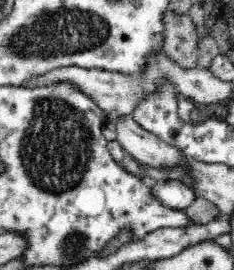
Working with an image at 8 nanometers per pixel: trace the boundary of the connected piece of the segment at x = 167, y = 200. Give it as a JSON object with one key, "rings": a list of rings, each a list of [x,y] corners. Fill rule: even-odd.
{"rings":[[[180,178],[155,181],[151,191],[162,205],[173,210],[186,210],[198,198],[194,189]]]}

